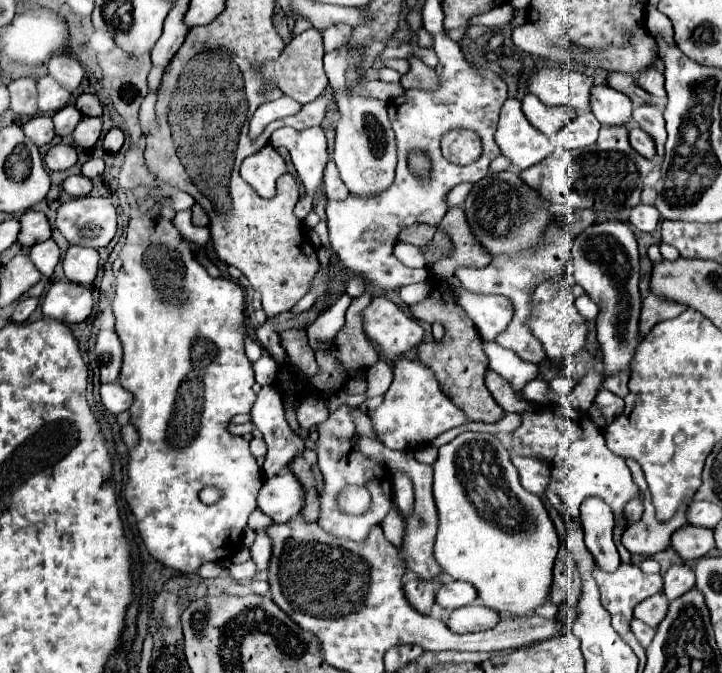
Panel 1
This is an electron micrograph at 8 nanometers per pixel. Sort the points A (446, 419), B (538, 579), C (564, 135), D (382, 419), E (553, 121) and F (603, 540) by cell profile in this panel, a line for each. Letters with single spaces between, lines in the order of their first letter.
A D
B
C
E
F

